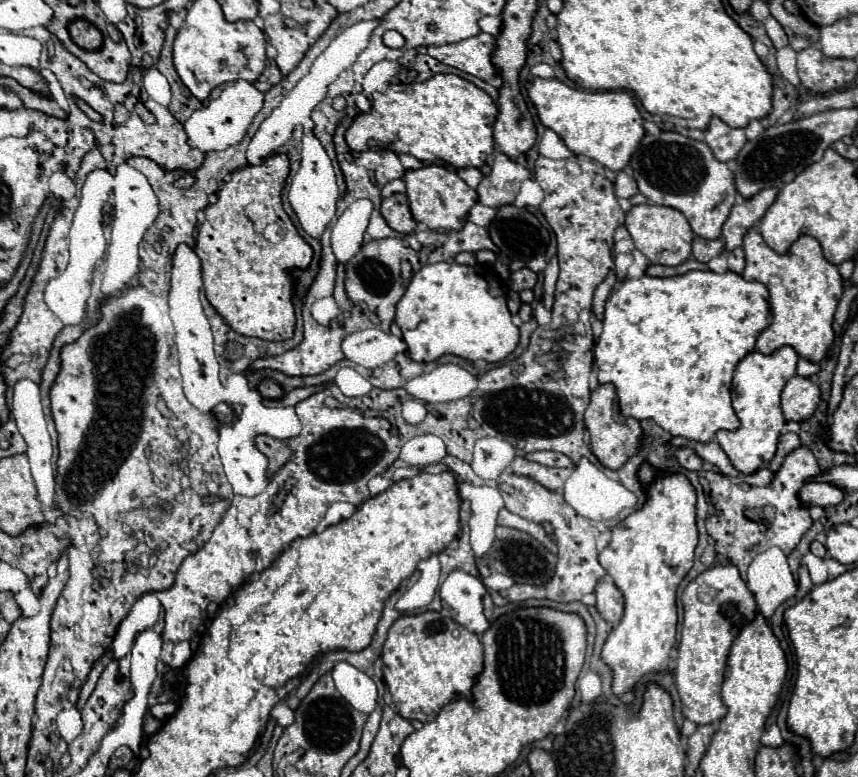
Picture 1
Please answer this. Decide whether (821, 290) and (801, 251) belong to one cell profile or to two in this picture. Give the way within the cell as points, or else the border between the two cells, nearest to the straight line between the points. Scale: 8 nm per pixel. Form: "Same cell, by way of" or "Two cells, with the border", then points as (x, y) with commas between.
Same cell, by way of (823, 284)

